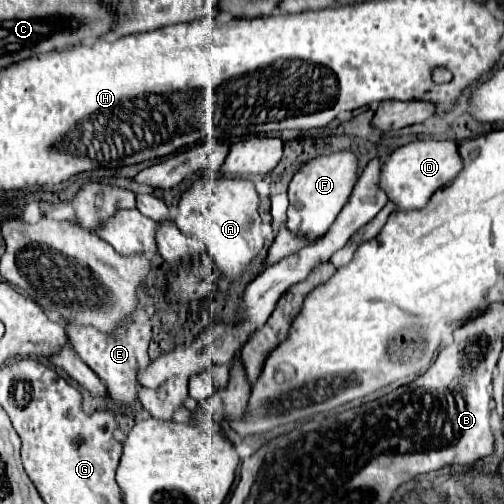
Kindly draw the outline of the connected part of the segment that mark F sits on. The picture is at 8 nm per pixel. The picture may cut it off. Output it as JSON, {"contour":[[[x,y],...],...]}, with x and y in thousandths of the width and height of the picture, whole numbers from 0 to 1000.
{"contour":[[[659,302],[647,310],[627,310],[599,325],[599,333],[583,345],[571,373],[571,440],[567,448],[595,468],[643,468],[651,452],[663,444],[675,417],[690,405],[698,373],[710,357],[710,313],[690,302]]]}

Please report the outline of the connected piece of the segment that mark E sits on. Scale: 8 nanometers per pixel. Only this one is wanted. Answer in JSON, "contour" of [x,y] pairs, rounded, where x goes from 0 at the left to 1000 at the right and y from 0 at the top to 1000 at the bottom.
{"contour":[[[286,583],[282,591],[274,591],[274,599],[282,599],[282,615],[274,615],[266,631],[254,631],[250,655],[226,655],[226,663],[202,663],[183,647],[155,647],[147,639],[127,639],[127,655],[131,663],[139,663],[139,687],[198,746],[198,754],[210,758],[210,770],[234,806],[266,802],[274,786],[270,734],[286,730],[298,718],[294,683],[302,671],[302,647],[298,647],[298,627],[290,623],[290,599],[298,599],[298,591],[290,591]]]}

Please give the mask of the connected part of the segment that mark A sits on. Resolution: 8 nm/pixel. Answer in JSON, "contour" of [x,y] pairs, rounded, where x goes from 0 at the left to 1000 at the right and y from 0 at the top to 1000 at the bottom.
{"contour":[[[397,349],[381,369],[361,385],[353,405],[353,425],[345,433],[349,448],[365,460],[369,472],[389,472],[409,488],[409,500],[425,512],[429,528],[444,540],[437,575],[448,575],[452,552],[476,548],[484,532],[512,508],[512,496],[524,484],[516,460],[512,429],[512,381],[504,361],[484,353],[440,353],[440,349]]]}

